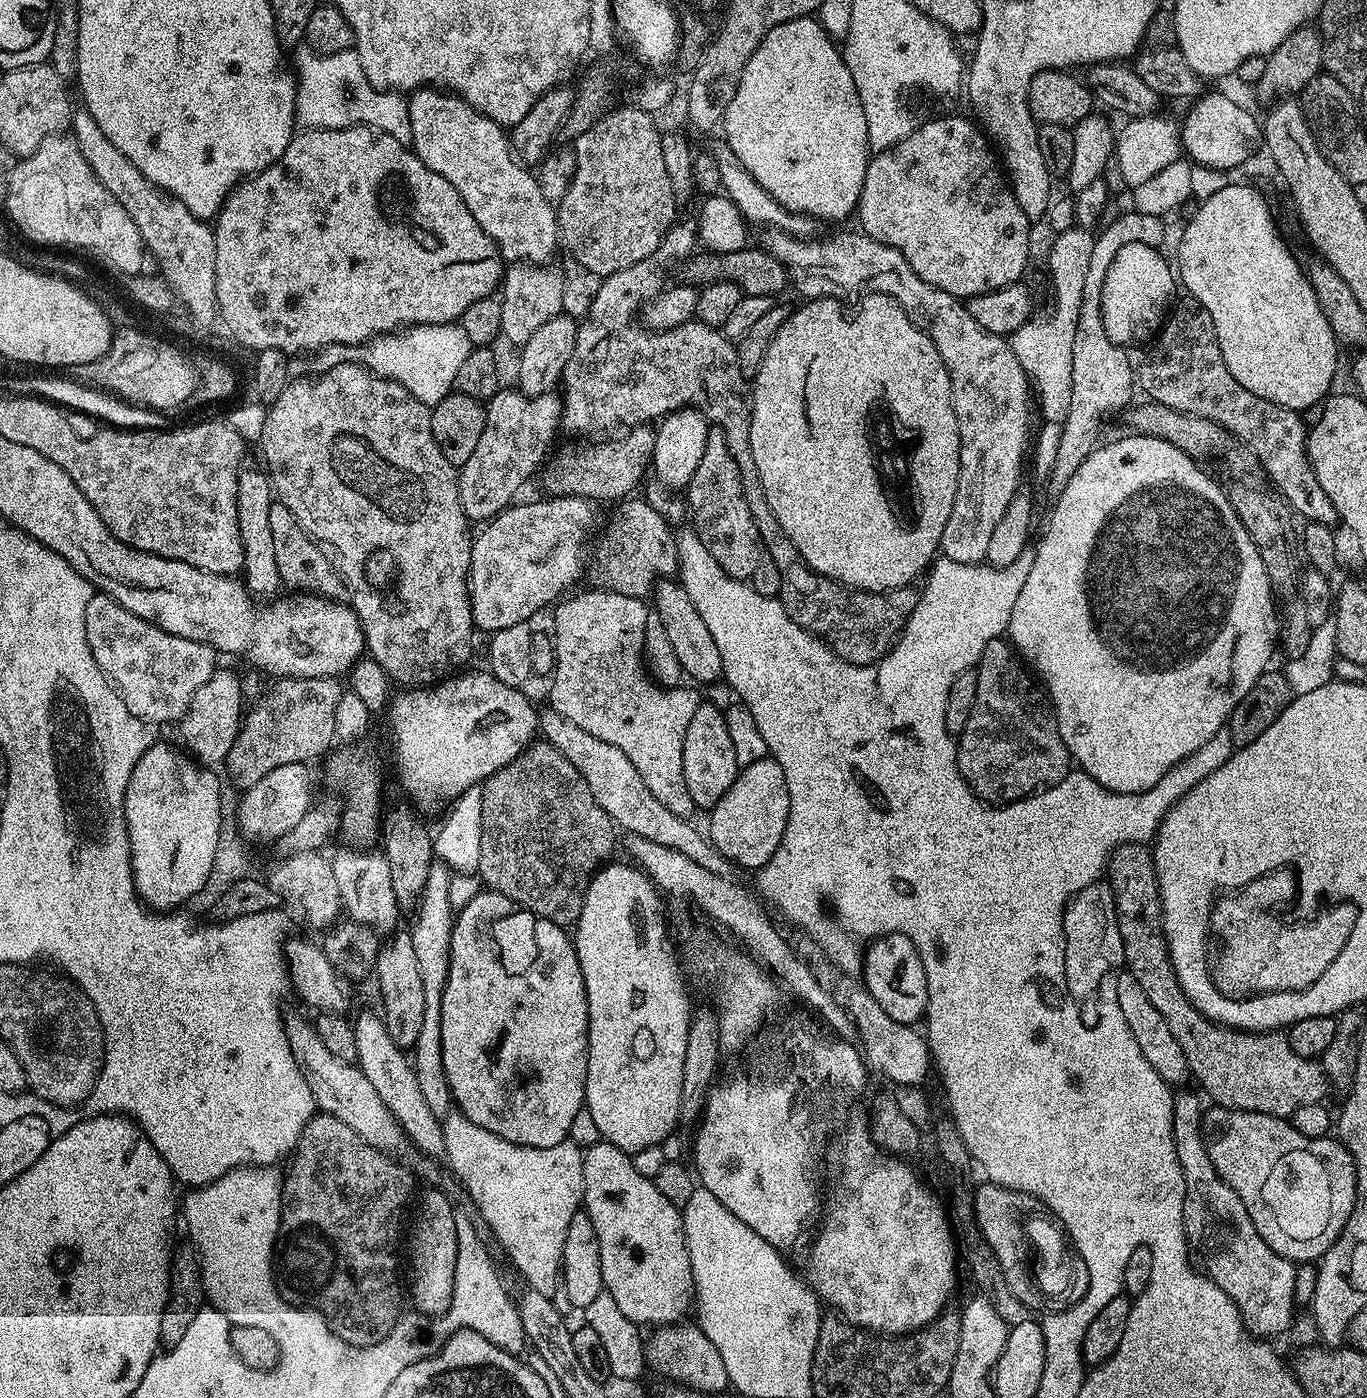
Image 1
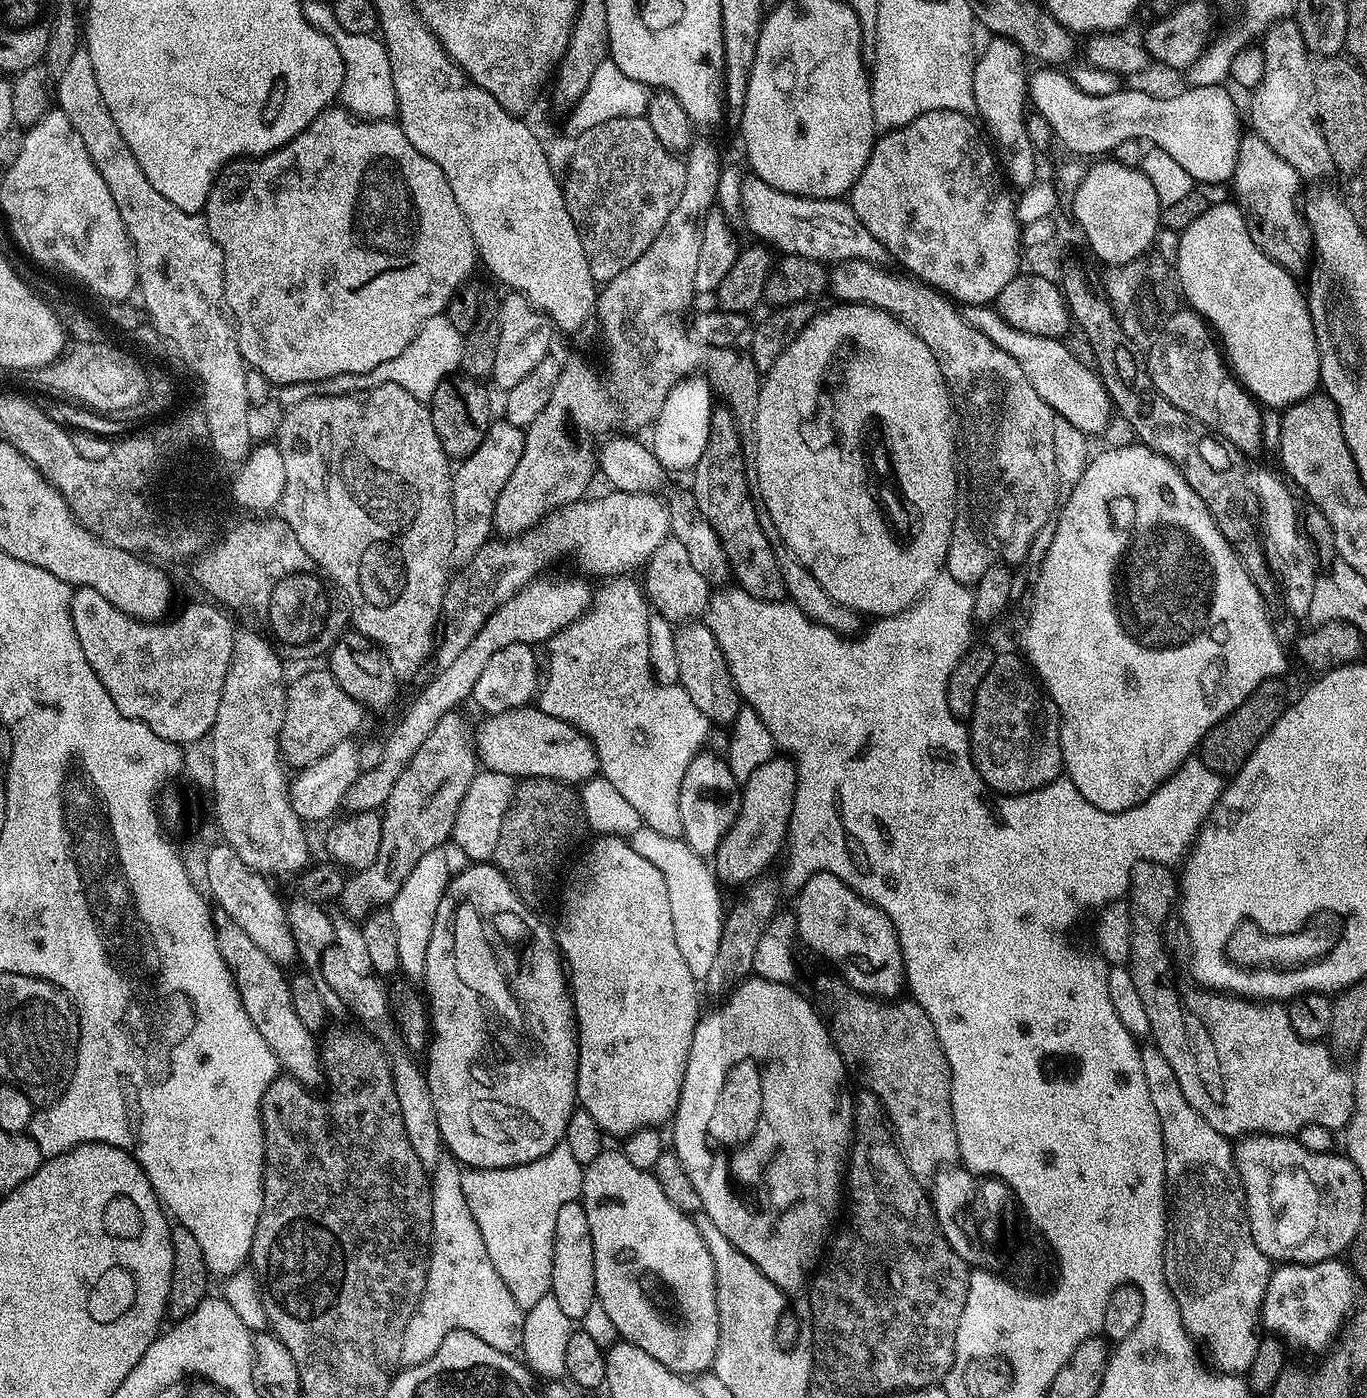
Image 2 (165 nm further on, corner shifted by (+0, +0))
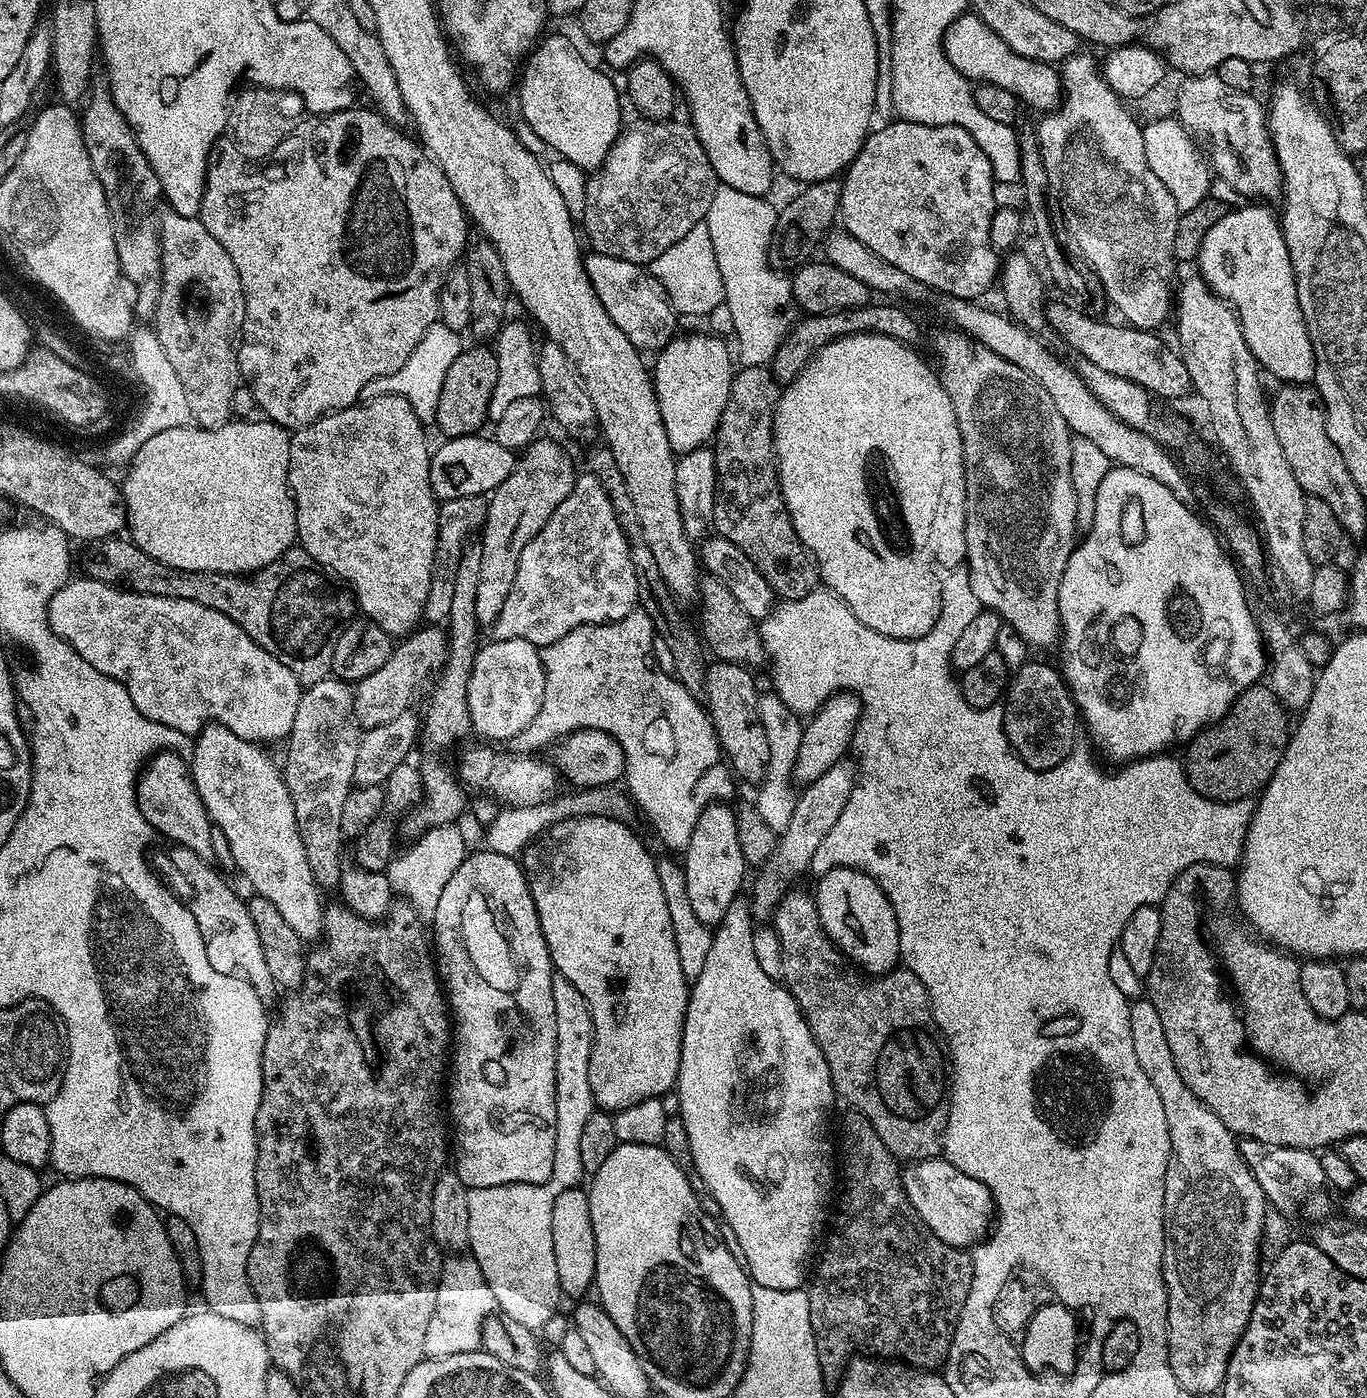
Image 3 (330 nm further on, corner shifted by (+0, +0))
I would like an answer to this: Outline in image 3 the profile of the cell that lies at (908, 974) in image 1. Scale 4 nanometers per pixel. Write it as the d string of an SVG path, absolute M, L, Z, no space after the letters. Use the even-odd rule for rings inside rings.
M843 867L830 870L815 882L814 899L820 925L845 957L857 964L853 964L857 969L872 976L883 976L901 963L896 915L874 878L856 868Z

